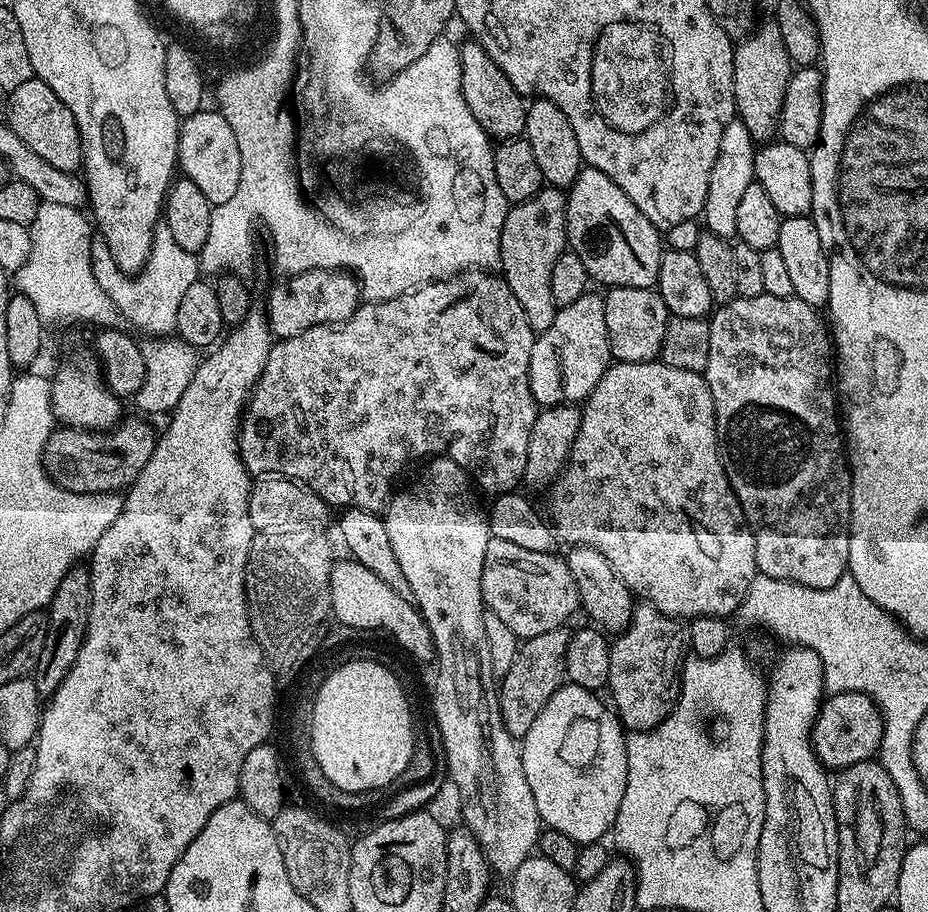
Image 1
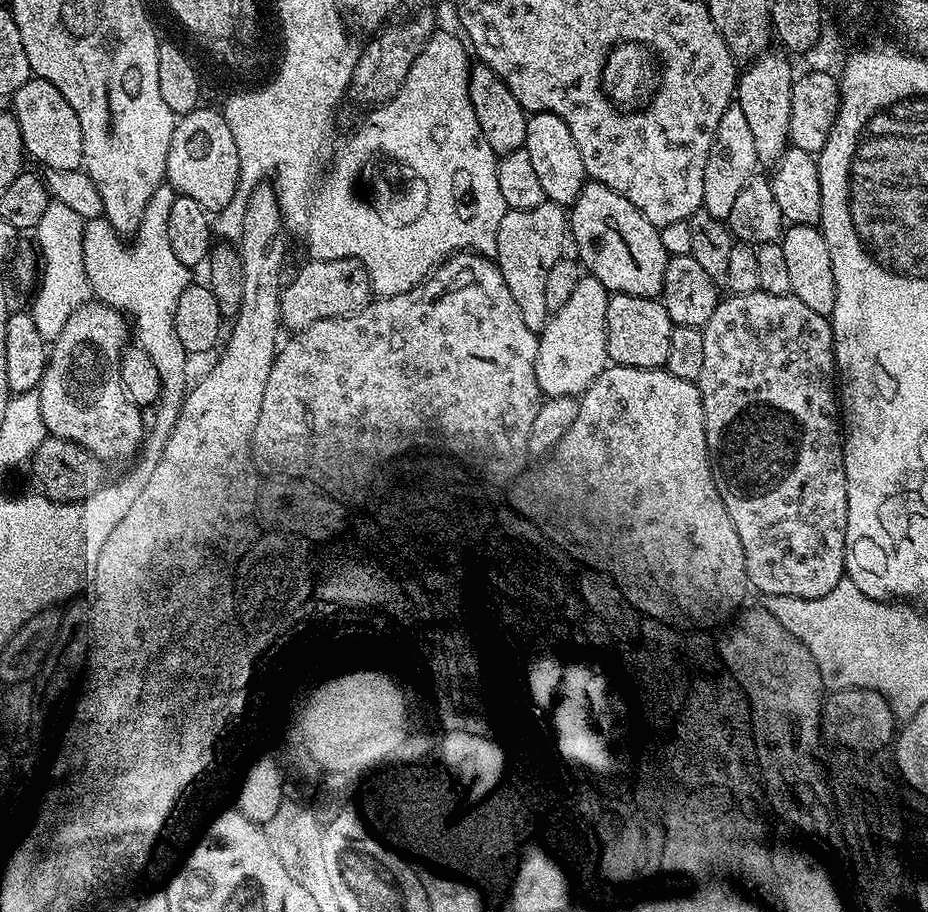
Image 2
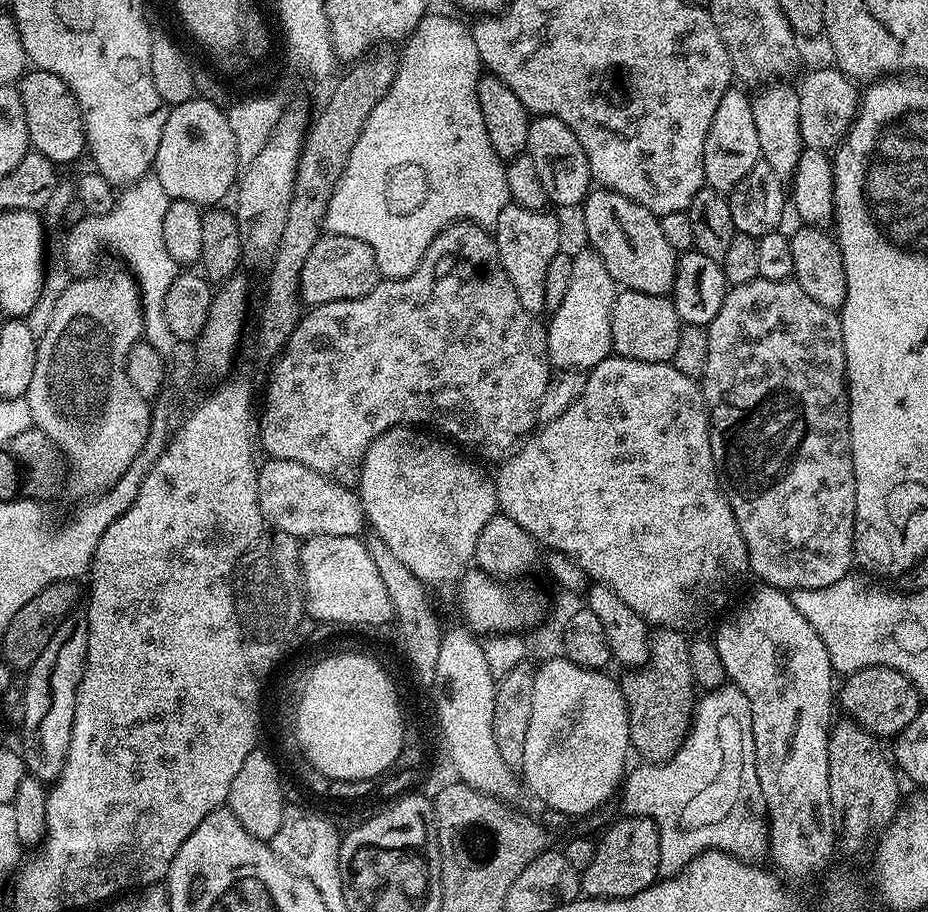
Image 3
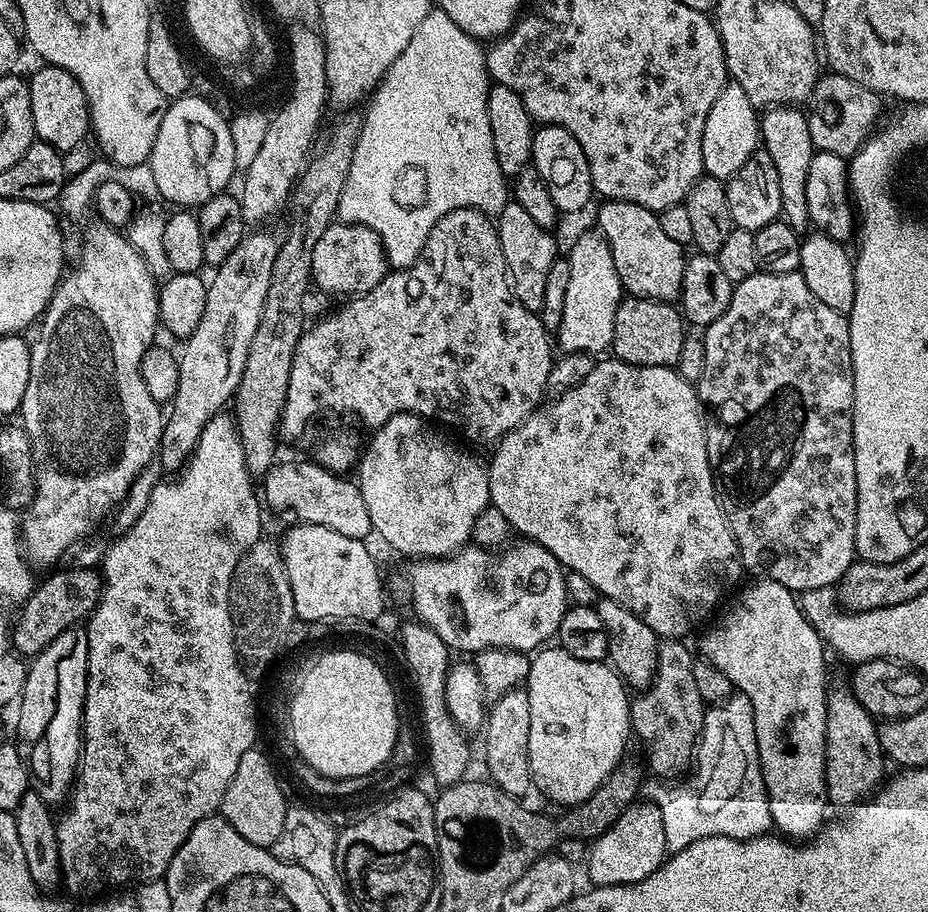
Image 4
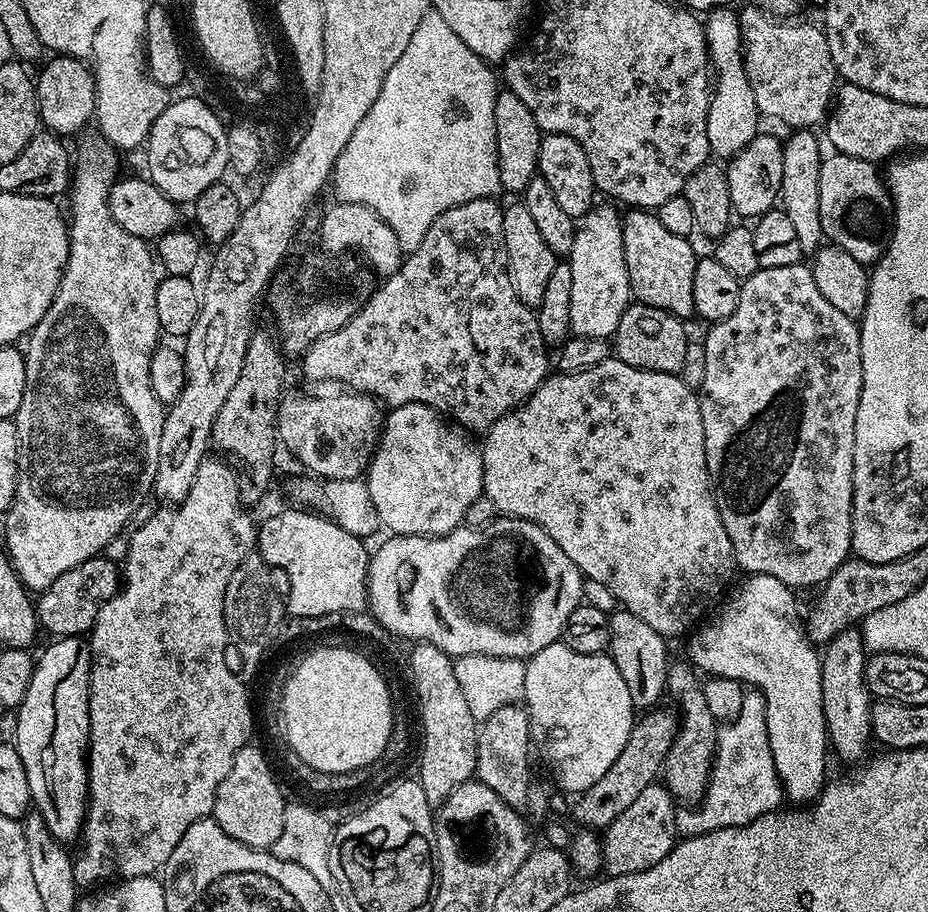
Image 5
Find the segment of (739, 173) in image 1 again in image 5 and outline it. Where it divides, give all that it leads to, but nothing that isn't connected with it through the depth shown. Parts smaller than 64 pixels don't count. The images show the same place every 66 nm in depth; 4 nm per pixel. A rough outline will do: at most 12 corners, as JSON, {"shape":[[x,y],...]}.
{"shape":[[739,18],[703,21],[714,91],[706,134],[713,157],[737,156],[762,115],[744,69]]}

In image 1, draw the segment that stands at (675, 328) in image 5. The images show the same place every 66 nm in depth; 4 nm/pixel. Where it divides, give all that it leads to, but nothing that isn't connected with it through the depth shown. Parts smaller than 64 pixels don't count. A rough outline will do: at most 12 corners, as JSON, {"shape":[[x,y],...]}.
{"shape":[[651,288],[603,293],[612,360],[657,359],[670,313]]}

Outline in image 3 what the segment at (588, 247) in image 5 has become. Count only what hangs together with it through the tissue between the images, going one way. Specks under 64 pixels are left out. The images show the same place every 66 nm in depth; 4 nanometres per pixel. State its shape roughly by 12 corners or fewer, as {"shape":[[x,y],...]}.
{"shape":[[591,250],[547,321],[548,362],[591,370],[612,352],[618,285]]}

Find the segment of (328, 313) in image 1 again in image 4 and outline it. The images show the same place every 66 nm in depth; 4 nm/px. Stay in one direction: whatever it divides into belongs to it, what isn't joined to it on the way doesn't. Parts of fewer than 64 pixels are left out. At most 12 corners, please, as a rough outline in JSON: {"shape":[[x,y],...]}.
{"shape":[[334,222],[314,246],[311,283],[355,298],[390,265],[379,234]]}

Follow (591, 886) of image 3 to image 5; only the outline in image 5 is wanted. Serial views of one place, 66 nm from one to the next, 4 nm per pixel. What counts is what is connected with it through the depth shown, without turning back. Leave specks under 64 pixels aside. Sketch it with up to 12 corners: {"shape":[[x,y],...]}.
{"shape":[[655,782],[602,832],[608,876],[677,844],[676,802]]}

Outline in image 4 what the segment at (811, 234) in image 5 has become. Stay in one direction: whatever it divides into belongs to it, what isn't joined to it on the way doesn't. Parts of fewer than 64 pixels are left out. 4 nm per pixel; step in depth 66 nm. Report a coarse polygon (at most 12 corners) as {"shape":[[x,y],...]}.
{"shape":[[799,107],[760,116],[763,151],[778,170],[783,219],[809,227],[813,146]]}

